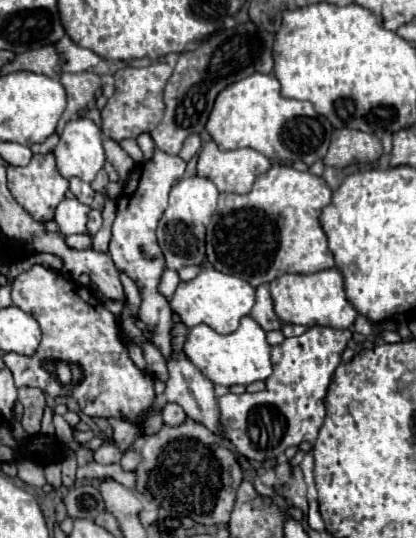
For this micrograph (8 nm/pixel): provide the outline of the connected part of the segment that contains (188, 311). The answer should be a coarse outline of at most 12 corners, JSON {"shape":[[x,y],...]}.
{"shape":[[202,268],[170,308],[188,328],[234,332],[254,306],[246,280]]}

